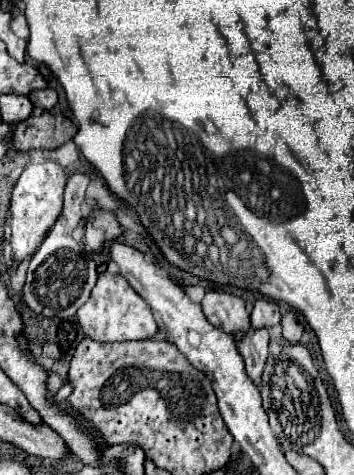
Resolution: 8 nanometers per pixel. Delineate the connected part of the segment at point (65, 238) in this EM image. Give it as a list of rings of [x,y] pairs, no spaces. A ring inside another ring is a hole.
[[[73,173],[67,181],[65,187],[65,201],[63,201],[63,217],[65,223],[55,223],[47,239],[43,241],[43,247],[37,251],[33,257],[29,271],[27,271],[27,281],[23,287],[25,293],[25,303],[33,311],[33,315],[45,315],[45,317],[73,317],[77,309],[89,299],[91,289],[95,287],[97,281],[97,263],[93,261],[93,255],[83,249],[81,243],[73,239],[73,229],[81,221],[81,203],[85,199],[85,189],[89,185],[89,175],[87,173]]]

